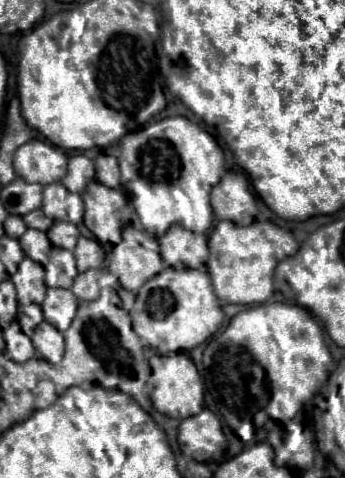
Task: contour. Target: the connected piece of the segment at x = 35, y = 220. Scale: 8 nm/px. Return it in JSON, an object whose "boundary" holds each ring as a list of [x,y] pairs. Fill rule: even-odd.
{"boundary":[[[34,210],[30,214],[24,216],[24,222],[28,228],[36,228],[36,230],[48,230],[52,226],[52,218],[48,218],[42,210]]]}

